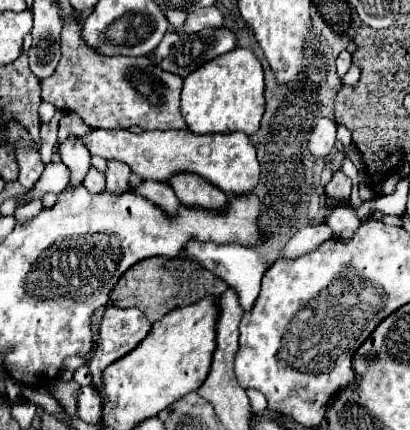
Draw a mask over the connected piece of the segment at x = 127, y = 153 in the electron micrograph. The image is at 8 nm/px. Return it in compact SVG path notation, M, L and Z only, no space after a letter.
M93 129L81 141L87 145L91 155L99 155L103 159L119 159L127 163L133 169L133 173L137 173L141 179L167 181L171 175L179 171L189 171L189 173L199 173L227 195L251 193L259 183L257 149L251 137L245 133L195 135L185 129L185 131L145 131L135 135L121 129L109 129L109 131Z

